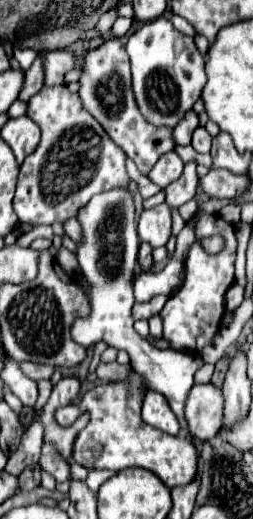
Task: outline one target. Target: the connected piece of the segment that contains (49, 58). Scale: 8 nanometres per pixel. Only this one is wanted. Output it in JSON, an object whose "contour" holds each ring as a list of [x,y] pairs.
{"contour":[[[68,50],[58,52],[42,52],[44,58],[44,72],[46,72],[46,86],[64,84],[64,74],[74,68],[74,54]]]}

